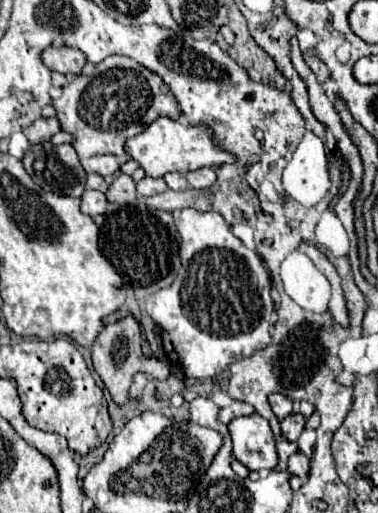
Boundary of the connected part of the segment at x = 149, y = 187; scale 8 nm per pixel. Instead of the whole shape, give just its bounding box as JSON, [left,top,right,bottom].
[138,176,166,196]

